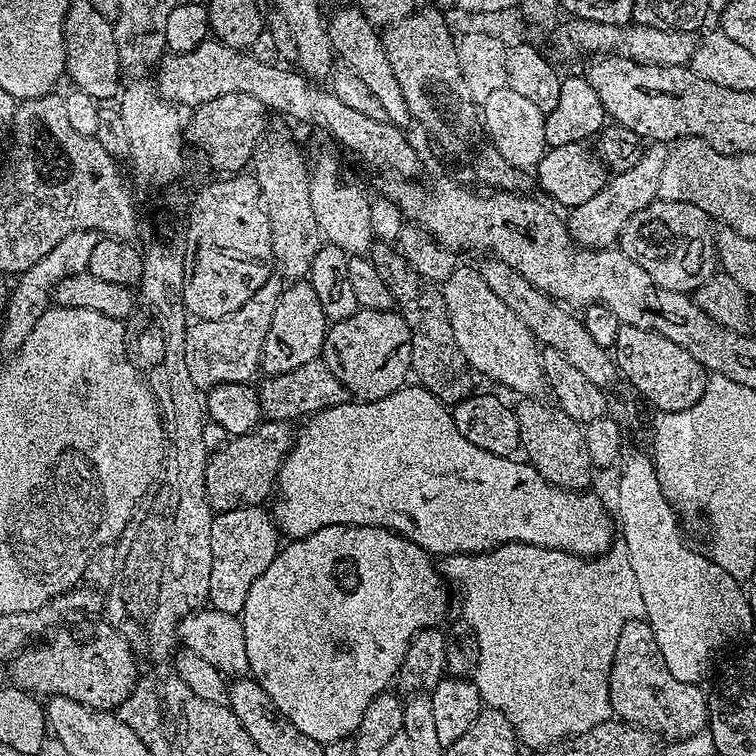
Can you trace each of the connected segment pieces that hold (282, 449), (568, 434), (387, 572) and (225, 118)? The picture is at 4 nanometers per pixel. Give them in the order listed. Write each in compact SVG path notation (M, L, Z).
M265 419L251 432L231 437L223 447L209 455L204 485L208 491L208 503L217 513L245 506L260 506L271 492L273 495L280 468L294 443L292 428L289 421Z
M532 396L521 397L521 400L514 406L518 418L519 440L521 451L526 453L531 450L532 444L528 441L528 432L536 432L536 456L543 465L540 473L551 484L557 484L560 488L569 491L585 491L591 487L592 472L594 465L589 454L589 447L586 446L583 429L578 427L570 417L553 405L542 404Z
M331 524L301 540L285 543L276 553L274 562L250 586L250 594L246 594L246 606L242 613L244 633L246 634L246 654L248 666L255 681L264 688L264 692L272 699L276 711L285 716L294 726L308 734L324 746L331 740L340 740L343 736L351 737L356 732L363 712L376 695L389 687L395 678L396 671L401 671L404 656L408 652L409 642L419 634L425 626L436 626L441 623L444 611L448 608L448 596L444 593L445 581L434 567L434 560L423 548L407 540L405 536L388 531L387 528L371 528L357 524Z
M244 91L231 92L199 105L195 109L192 121L187 121L186 136L193 140L208 155L208 160L216 168L225 168L225 173L236 174L252 160L256 152L256 143L268 124L269 113L264 104L258 102Z

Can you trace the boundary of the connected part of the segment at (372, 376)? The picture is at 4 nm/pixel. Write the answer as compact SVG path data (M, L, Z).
M359 307L350 318L333 323L324 339L322 359L326 366L346 386L349 397L360 402L381 400L394 394L399 388L405 387L408 371L414 367L412 359L412 339L410 338L410 323L399 311L366 310Z

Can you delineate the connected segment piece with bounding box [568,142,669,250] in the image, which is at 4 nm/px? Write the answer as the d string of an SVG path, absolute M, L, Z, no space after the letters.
M652 142L643 149L638 164L625 172L615 173L603 186L590 198L590 202L582 202L582 206L571 209L568 228L572 236L581 244L584 250L599 250L611 248L620 239L620 231L646 206L657 199L656 187L658 174L662 174L662 166L666 162L669 149L663 143Z

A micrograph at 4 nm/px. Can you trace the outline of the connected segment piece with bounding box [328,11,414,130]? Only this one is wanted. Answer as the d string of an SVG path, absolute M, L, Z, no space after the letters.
M341 11L337 15L337 20L331 21L328 37L339 63L357 75L366 84L369 93L379 99L380 105L386 110L387 123L396 130L413 127L414 121L406 106L406 98L402 98L402 86L398 86L398 78L394 78L394 70L390 70L390 58L384 49L377 25L370 24L363 18L351 20L344 11Z

